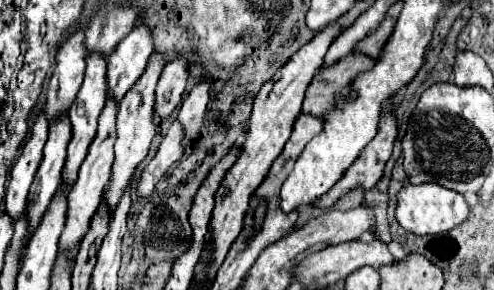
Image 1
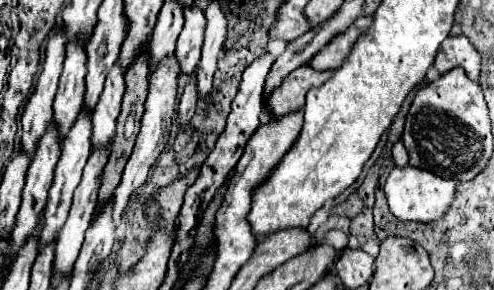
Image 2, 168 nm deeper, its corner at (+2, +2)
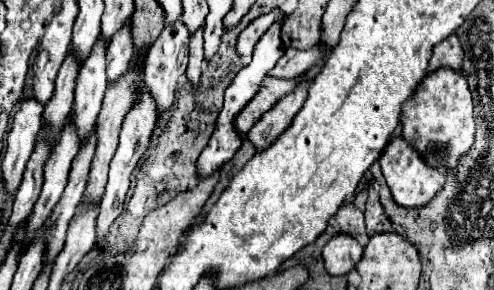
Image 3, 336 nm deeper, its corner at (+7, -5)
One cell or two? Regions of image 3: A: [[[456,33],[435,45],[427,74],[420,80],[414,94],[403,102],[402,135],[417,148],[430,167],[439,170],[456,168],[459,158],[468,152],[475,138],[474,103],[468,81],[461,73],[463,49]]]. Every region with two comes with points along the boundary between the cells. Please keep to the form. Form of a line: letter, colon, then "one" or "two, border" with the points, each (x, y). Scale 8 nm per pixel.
A: two, border (460, 71), (451, 67), (441, 66), (427, 73)

